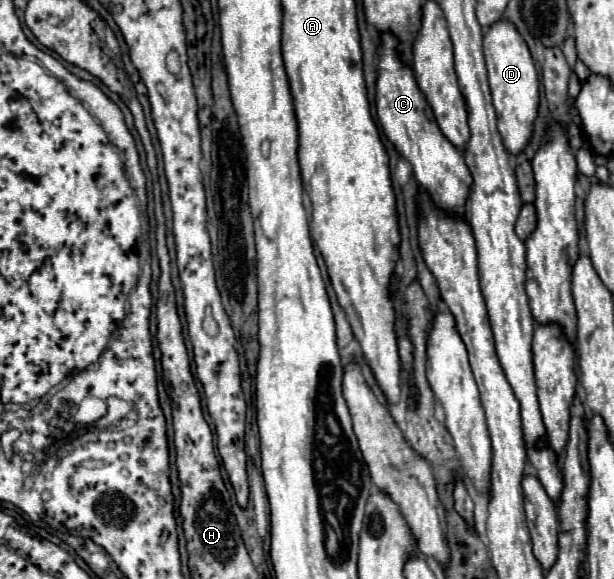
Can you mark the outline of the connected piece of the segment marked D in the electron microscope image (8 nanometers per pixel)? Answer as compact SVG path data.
M506 17L492 23L484 33L484 57L488 67L490 91L498 115L498 131L510 153L520 153L522 147L530 141L532 123L538 113L538 73L530 57L528 45L518 33L516 25Z

